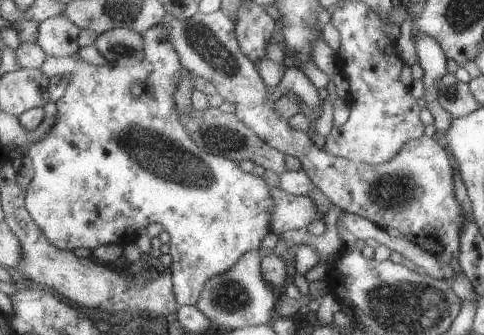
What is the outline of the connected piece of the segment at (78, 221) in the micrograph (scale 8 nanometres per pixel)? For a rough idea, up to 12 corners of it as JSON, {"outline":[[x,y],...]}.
{"outline":[[181,55],[53,57],[30,147],[53,245],[161,223],[180,305],[271,233],[271,187],[183,125]]}

